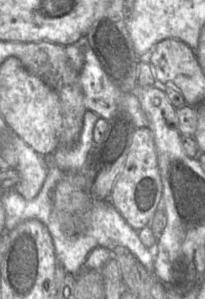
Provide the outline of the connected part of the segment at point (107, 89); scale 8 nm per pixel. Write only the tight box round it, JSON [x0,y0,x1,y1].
[79,45,148,128]

